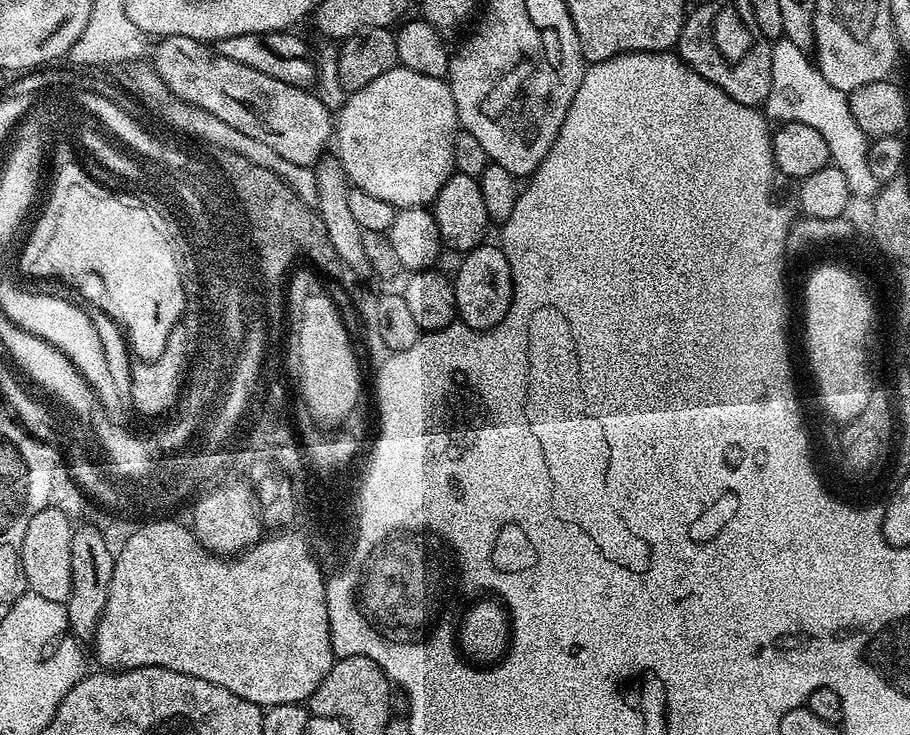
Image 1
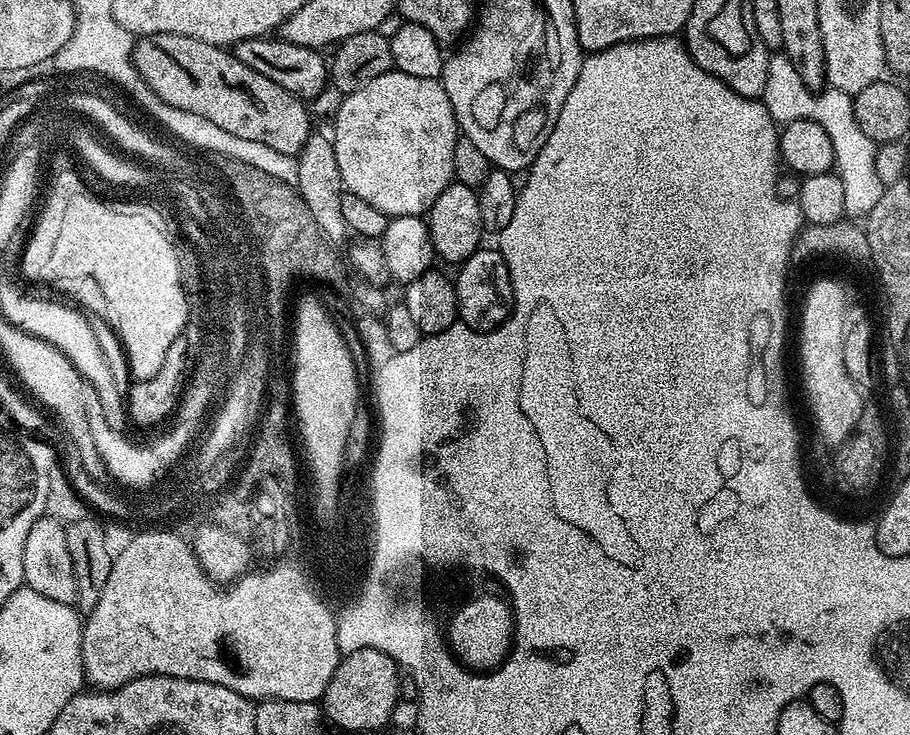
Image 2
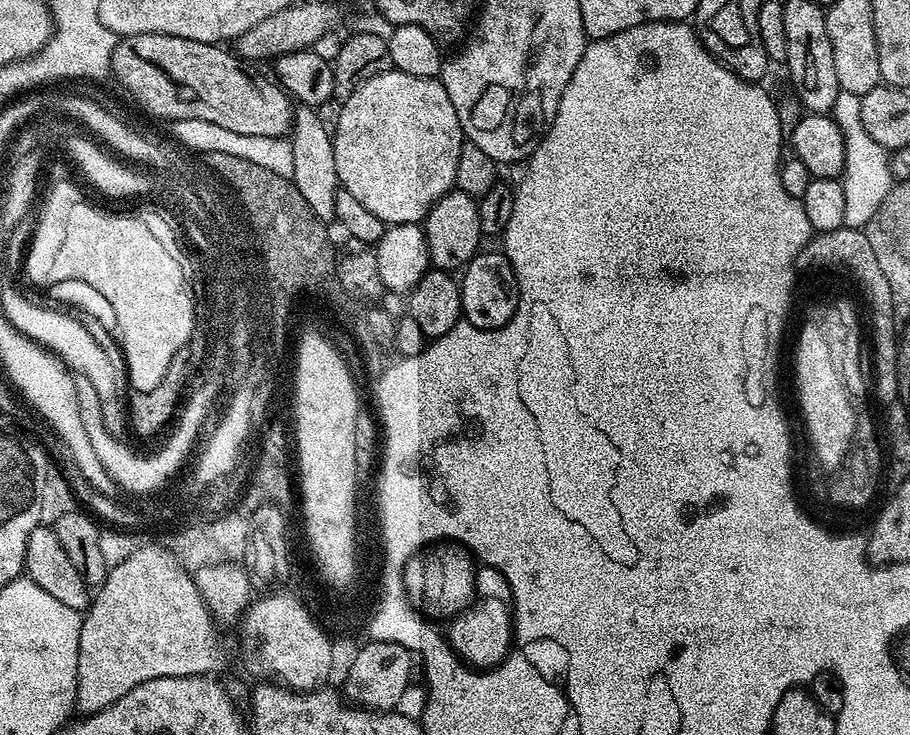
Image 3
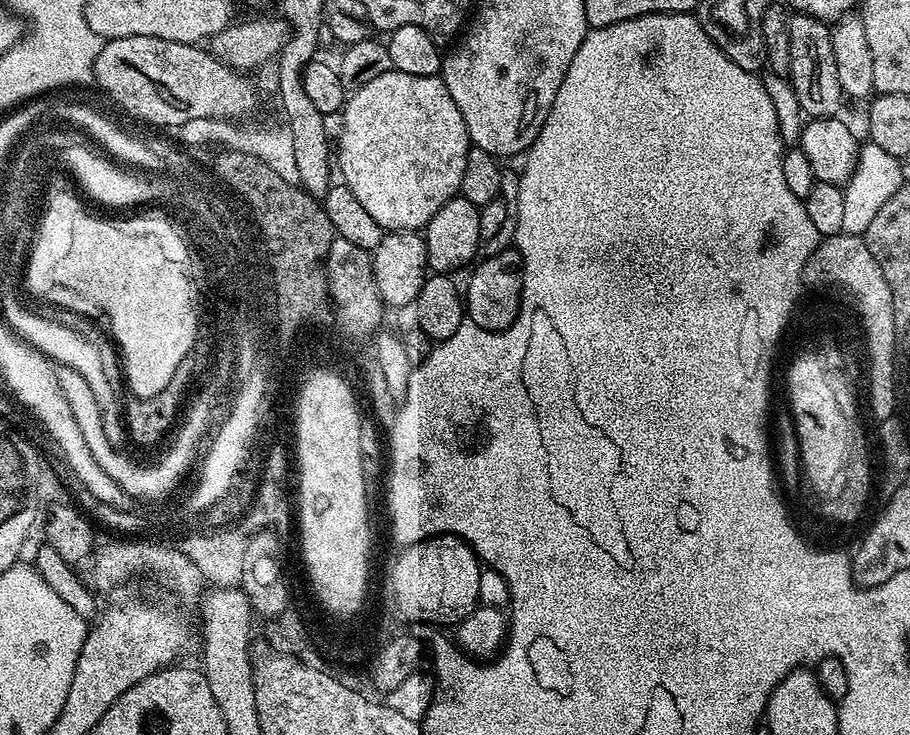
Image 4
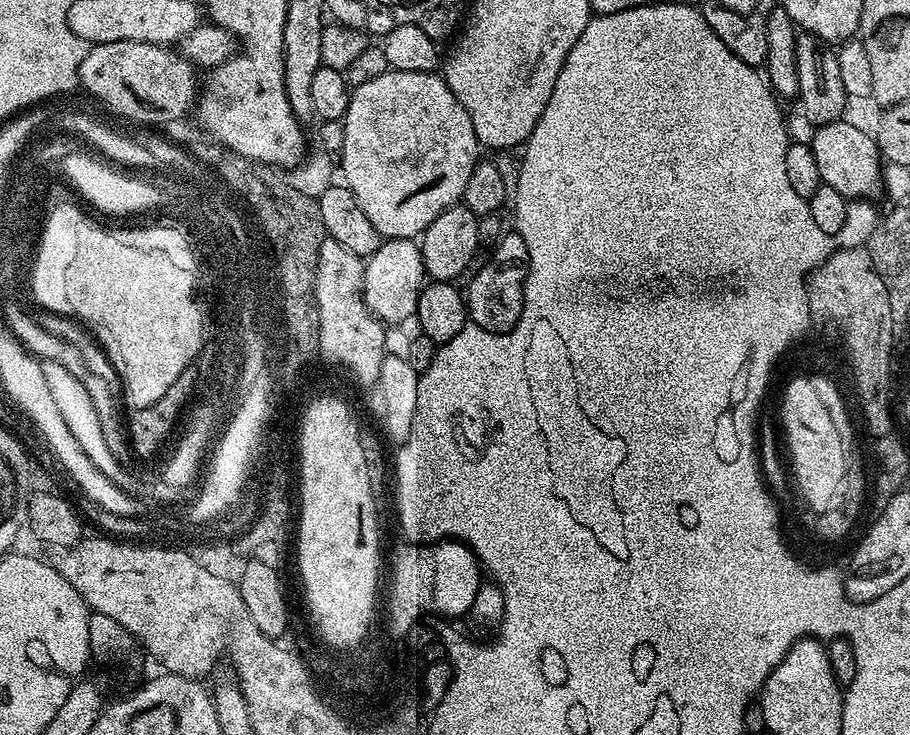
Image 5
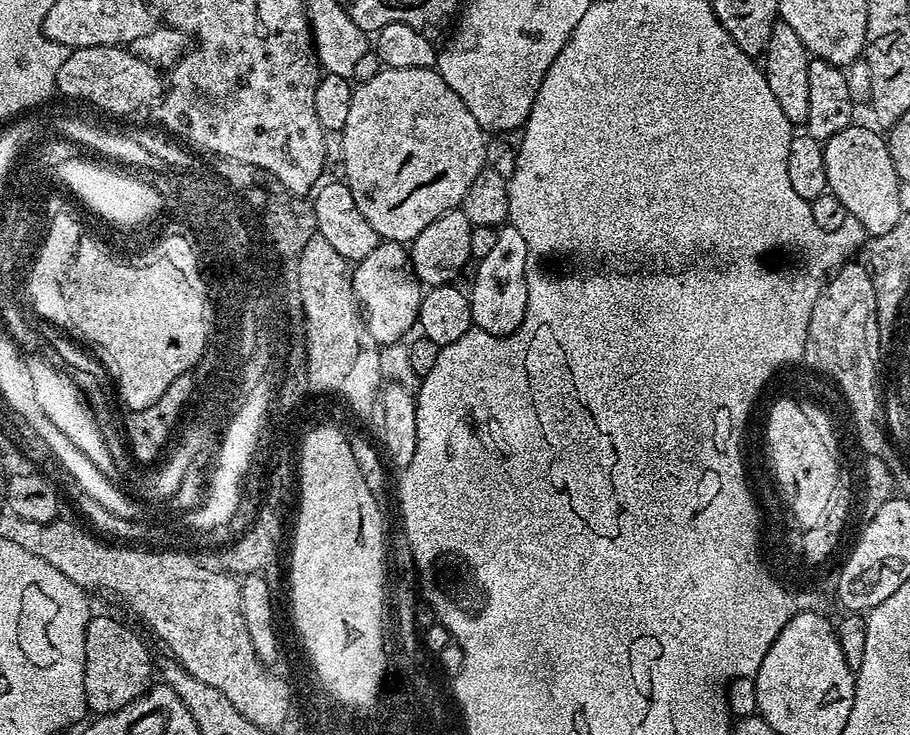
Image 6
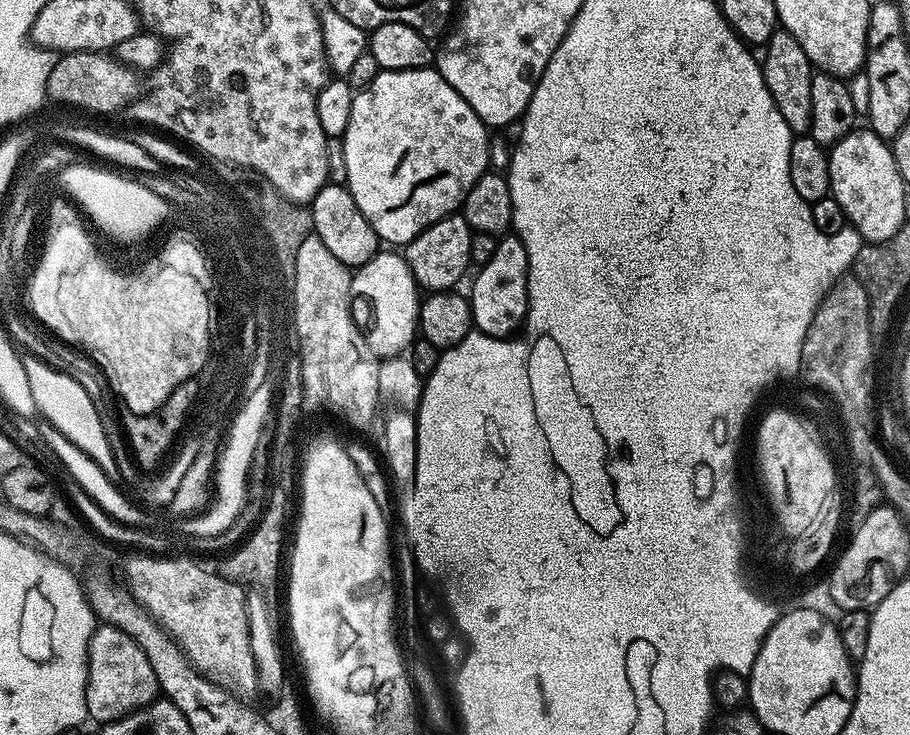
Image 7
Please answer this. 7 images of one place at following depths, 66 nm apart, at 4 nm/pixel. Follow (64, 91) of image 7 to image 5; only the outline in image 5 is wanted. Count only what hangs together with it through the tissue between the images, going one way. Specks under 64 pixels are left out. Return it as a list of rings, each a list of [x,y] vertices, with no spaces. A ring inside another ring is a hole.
[[[127,40],[91,45],[80,63],[78,84],[110,111],[128,120],[137,120],[140,124],[164,124],[167,120],[178,119],[187,108],[189,111],[193,107],[198,96],[196,75],[197,69],[179,51],[162,44],[148,44],[145,40]]]

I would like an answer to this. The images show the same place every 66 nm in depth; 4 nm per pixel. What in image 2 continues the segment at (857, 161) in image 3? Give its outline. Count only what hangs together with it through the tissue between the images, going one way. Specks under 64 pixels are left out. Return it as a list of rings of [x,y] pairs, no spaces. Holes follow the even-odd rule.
[[[774,52],[769,55],[766,86],[760,98],[767,106],[767,112],[778,124],[794,120],[810,120],[818,122],[826,130],[835,150],[834,168],[845,187],[846,214],[852,218],[867,217],[884,193],[886,185],[880,180],[876,171],[875,156],[878,145],[876,141],[867,138],[858,124],[851,93],[831,86],[820,91],[808,88],[788,56],[783,52]]]

